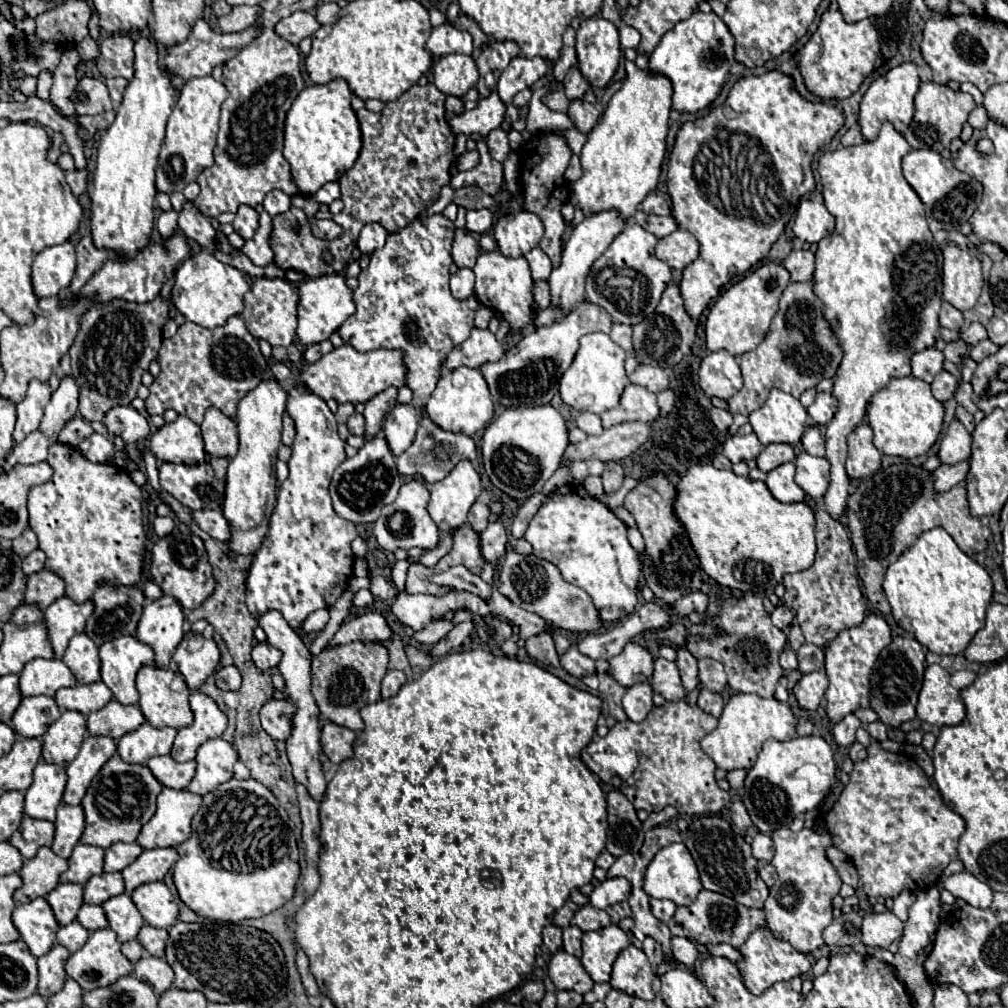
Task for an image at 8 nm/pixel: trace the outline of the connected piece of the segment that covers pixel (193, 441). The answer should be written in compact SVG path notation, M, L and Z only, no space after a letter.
M179 415L175 423L167 423L151 435L151 451L157 459L169 463L197 465L205 461L201 429L185 415Z

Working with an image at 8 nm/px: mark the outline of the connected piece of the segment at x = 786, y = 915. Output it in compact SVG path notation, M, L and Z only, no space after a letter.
M777 829L773 835L775 855L771 865L777 869L779 879L771 887L765 901L765 915L769 931L801 953L813 953L825 947L821 931L833 921L831 901L839 893L841 879L837 869L829 863L825 849L831 845L831 835L819 835L813 829L801 829L793 833L789 829Z

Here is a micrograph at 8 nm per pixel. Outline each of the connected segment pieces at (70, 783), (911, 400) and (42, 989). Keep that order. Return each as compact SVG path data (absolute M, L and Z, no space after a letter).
M89 735L77 757L67 767L67 787L63 795L63 803L79 805L89 783L99 773L99 769L115 755L117 747L111 737L95 737Z
M901 377L877 391L867 409L867 421L873 429L873 445L885 453L903 459L925 455L937 441L943 427L943 403L931 393L931 387L917 377Z
M53 945L51 951L43 957L39 957L37 965L39 965L39 989L37 993L41 997L51 997L53 993L57 993L67 975L65 975L65 961L69 959L69 951L63 945Z

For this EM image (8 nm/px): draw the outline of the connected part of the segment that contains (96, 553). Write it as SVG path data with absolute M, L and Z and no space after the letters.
M55 443L49 447L49 457L47 457L47 463L53 467L53 477L49 483L45 485L39 485L39 487L33 487L29 491L29 503L27 503L27 509L29 509L29 527L35 531L37 539L39 539L39 549L45 553L45 567L53 573L57 573L63 581L65 581L65 595L69 599L73 599L75 603L83 603L83 601L89 601L93 591L103 585L103 583L111 583L111 585L125 585L125 587L133 587L137 585L137 581L141 579L141 569L145 565L145 555L147 555L147 533L145 533L145 527L143 527L143 507L141 507L141 489L139 485L135 485L129 477L129 473L125 469L117 469L115 465L97 465L97 463L91 463L87 461L75 447L71 445L63 445L63 443Z

